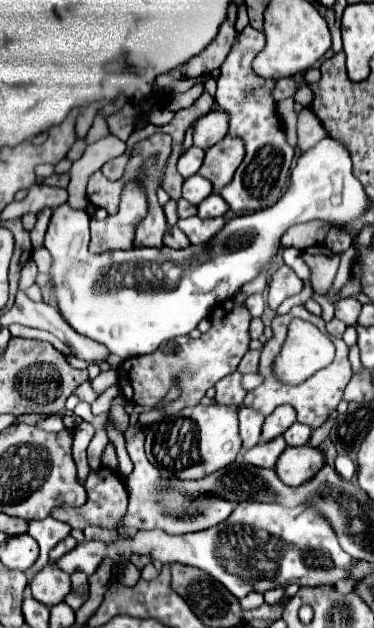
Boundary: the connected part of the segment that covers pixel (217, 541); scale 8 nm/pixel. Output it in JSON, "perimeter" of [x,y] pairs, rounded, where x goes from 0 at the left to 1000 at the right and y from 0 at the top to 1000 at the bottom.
{"perimeter":[[[639,801],[628,807],[628,817],[618,817],[607,830],[564,842],[495,852],[452,852],[430,842],[409,842],[361,846],[350,855],[318,852],[297,865],[211,865],[195,877],[147,893],[147,903],[184,916],[195,909],[249,916],[281,887],[329,896],[350,884],[404,884],[430,896],[473,893],[532,903],[591,925],[634,954],[655,951],[671,941],[714,941],[735,935],[767,935],[778,928],[794,928],[799,935],[869,928],[890,932],[901,922],[928,916],[928,903],[939,903],[939,893],[949,893],[912,874],[896,846],[869,830],[869,823],[842,814],[842,807],[799,804],[789,811],[767,811],[757,804]]]}

